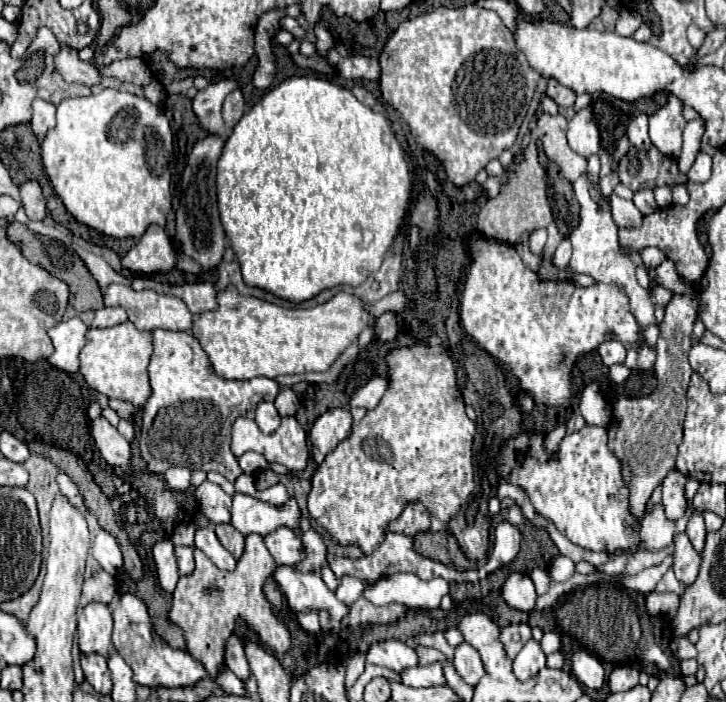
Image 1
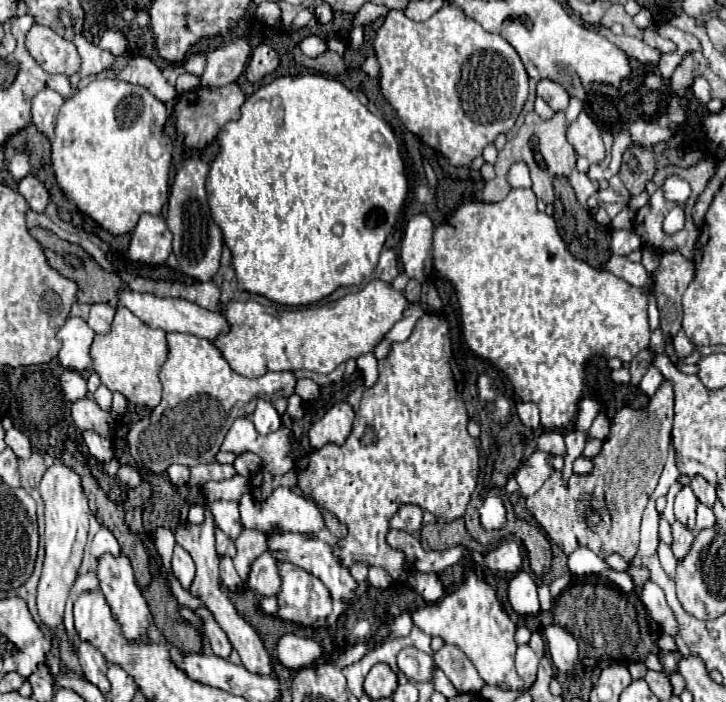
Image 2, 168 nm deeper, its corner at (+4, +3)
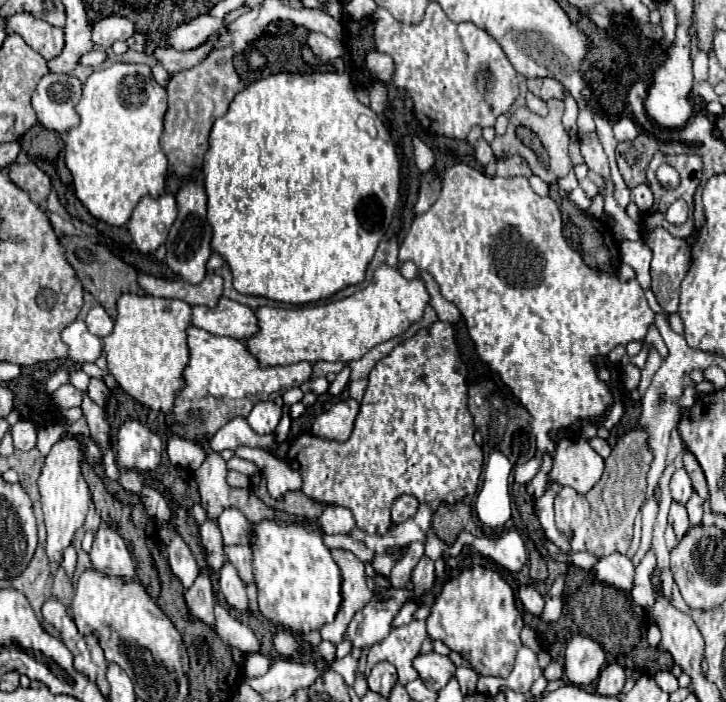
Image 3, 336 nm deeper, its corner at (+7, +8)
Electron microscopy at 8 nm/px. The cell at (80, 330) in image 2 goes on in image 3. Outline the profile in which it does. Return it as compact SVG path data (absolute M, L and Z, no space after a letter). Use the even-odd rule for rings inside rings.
M74 320L62 330L62 340L68 346L68 358L74 364L96 362L102 354L102 342L98 336L90 334L84 320Z

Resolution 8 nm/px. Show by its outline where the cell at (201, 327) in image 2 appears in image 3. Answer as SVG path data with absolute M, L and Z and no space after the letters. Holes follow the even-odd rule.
M220 298L214 308L192 306L192 326L236 340L246 340L258 330L254 310L228 298Z

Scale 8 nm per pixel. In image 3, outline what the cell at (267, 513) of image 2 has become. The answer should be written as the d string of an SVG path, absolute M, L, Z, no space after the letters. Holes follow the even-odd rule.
M328 506L316 520L328 534L348 534L354 528L354 518L350 510L340 506Z

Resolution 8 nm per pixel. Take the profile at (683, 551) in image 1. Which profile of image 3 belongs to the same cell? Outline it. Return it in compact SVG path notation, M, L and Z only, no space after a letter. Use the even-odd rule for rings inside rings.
M672 502L672 506L670 506L670 516L668 516L668 524L674 528L676 538L680 540L680 538L688 532L688 528L690 528L686 508L684 508L684 506L678 506L676 502Z

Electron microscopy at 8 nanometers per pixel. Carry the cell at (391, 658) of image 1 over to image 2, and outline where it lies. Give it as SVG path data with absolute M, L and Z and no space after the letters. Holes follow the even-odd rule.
M407 647L397 657L399 669L415 683L433 683L435 661L433 655L427 655L415 647Z

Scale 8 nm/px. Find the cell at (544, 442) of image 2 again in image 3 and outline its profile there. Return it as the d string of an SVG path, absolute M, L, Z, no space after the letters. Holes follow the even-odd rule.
M560 440L556 446L554 468L550 478L578 492L588 492L602 476L602 456L596 454L588 440Z

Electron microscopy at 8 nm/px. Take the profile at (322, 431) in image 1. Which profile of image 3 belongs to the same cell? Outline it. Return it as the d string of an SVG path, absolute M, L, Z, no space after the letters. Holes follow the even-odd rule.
M352 398L336 402L330 410L320 414L312 424L312 434L336 442L344 442L350 438L354 428L354 418L358 414L360 404Z

